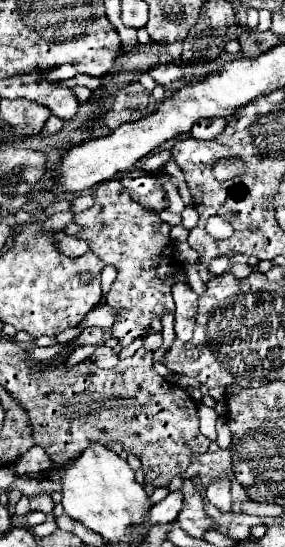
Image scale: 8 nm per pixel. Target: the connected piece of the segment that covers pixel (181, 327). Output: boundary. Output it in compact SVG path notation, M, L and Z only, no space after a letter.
M186 282L174 284L172 296L176 302L176 312L174 312L176 338L182 342L188 342L188 340L192 340L192 330L194 330L194 322L196 322L198 296L190 290L190 286Z

